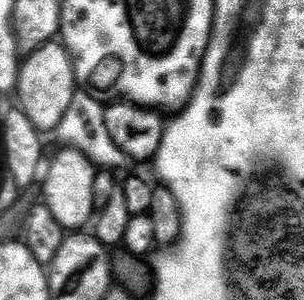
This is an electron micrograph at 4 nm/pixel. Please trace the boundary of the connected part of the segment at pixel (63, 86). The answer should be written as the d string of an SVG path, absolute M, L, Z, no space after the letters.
M58 41L46 42L43 46L36 46L34 50L30 51L22 59L19 68L19 80L17 87L17 95L19 94L19 102L17 102L18 109L23 110L25 116L29 118L37 131L55 132L69 108L71 103L76 101L77 83L75 81L75 63L71 61L71 57L67 55L67 49L63 47Z

